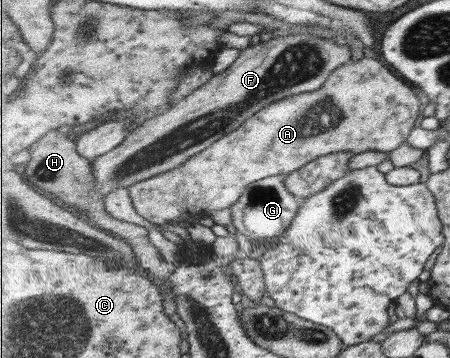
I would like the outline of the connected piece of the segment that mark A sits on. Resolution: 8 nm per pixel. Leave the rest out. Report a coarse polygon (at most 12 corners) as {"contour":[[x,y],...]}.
{"contour":[[384,59],[275,101],[183,169],[129,186],[155,225],[339,151],[398,150],[415,86]]}

